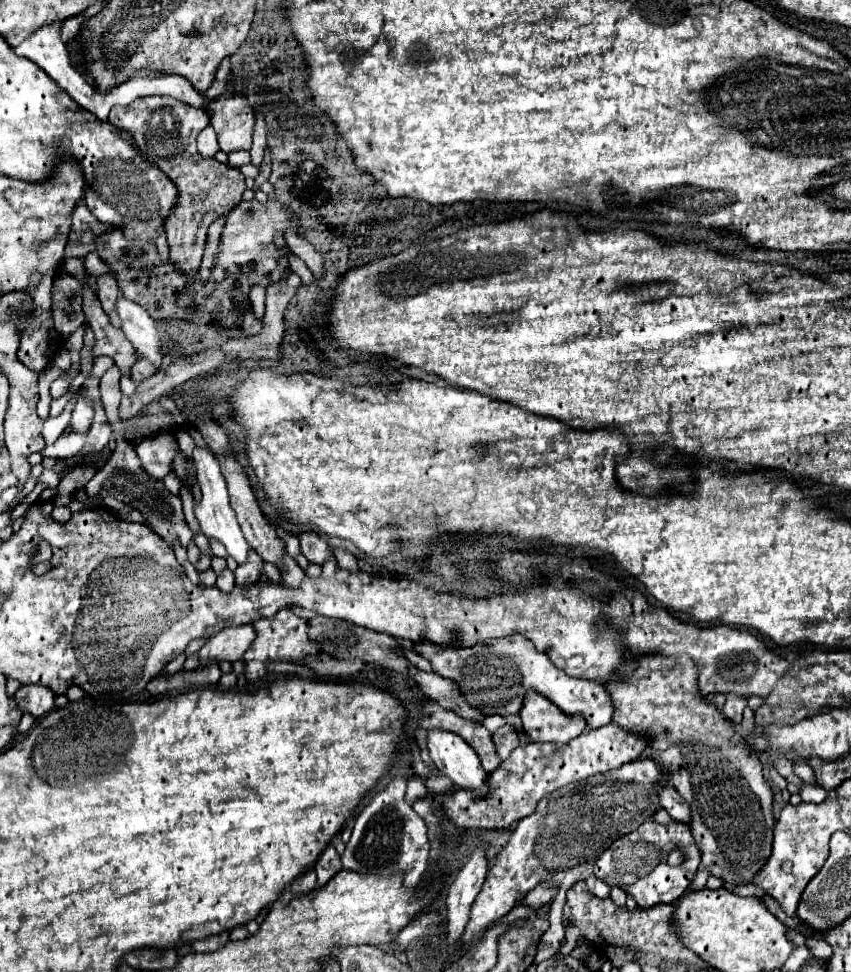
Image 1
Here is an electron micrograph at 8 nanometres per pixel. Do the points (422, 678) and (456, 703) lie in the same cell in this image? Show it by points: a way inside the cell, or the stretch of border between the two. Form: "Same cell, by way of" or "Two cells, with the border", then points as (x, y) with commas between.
Same cell, by way of (440, 687)

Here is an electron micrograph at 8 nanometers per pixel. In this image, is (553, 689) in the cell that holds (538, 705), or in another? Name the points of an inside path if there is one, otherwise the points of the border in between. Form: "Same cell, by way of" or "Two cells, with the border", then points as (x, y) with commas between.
Two cells, with the border (519, 713), (523, 707), (523, 700), (527, 690), (533, 689), (539, 694), (546, 696), (551, 702), (554, 702), (565, 714), (583, 716)

